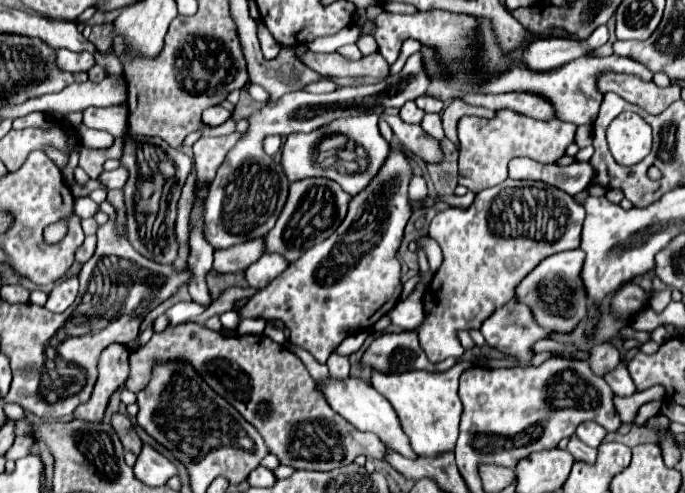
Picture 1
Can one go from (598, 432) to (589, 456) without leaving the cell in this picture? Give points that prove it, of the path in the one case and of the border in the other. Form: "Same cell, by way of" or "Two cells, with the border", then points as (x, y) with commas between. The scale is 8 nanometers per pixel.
Two cells, with the border (575, 435), (578, 436), (578, 438), (582, 440), (582, 442), (584, 442), (585, 445), (598, 449)

